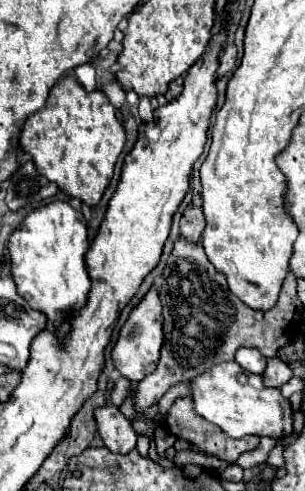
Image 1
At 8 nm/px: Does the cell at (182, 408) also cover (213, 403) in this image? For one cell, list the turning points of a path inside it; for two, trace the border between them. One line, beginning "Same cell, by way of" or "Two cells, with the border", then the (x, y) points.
Two cells, with the border (190, 395), (194, 403), (195, 412), (205, 418), (207, 422), (218, 426), (218, 429), (223, 430), (227, 436), (236, 439), (252, 435), (260, 437)

